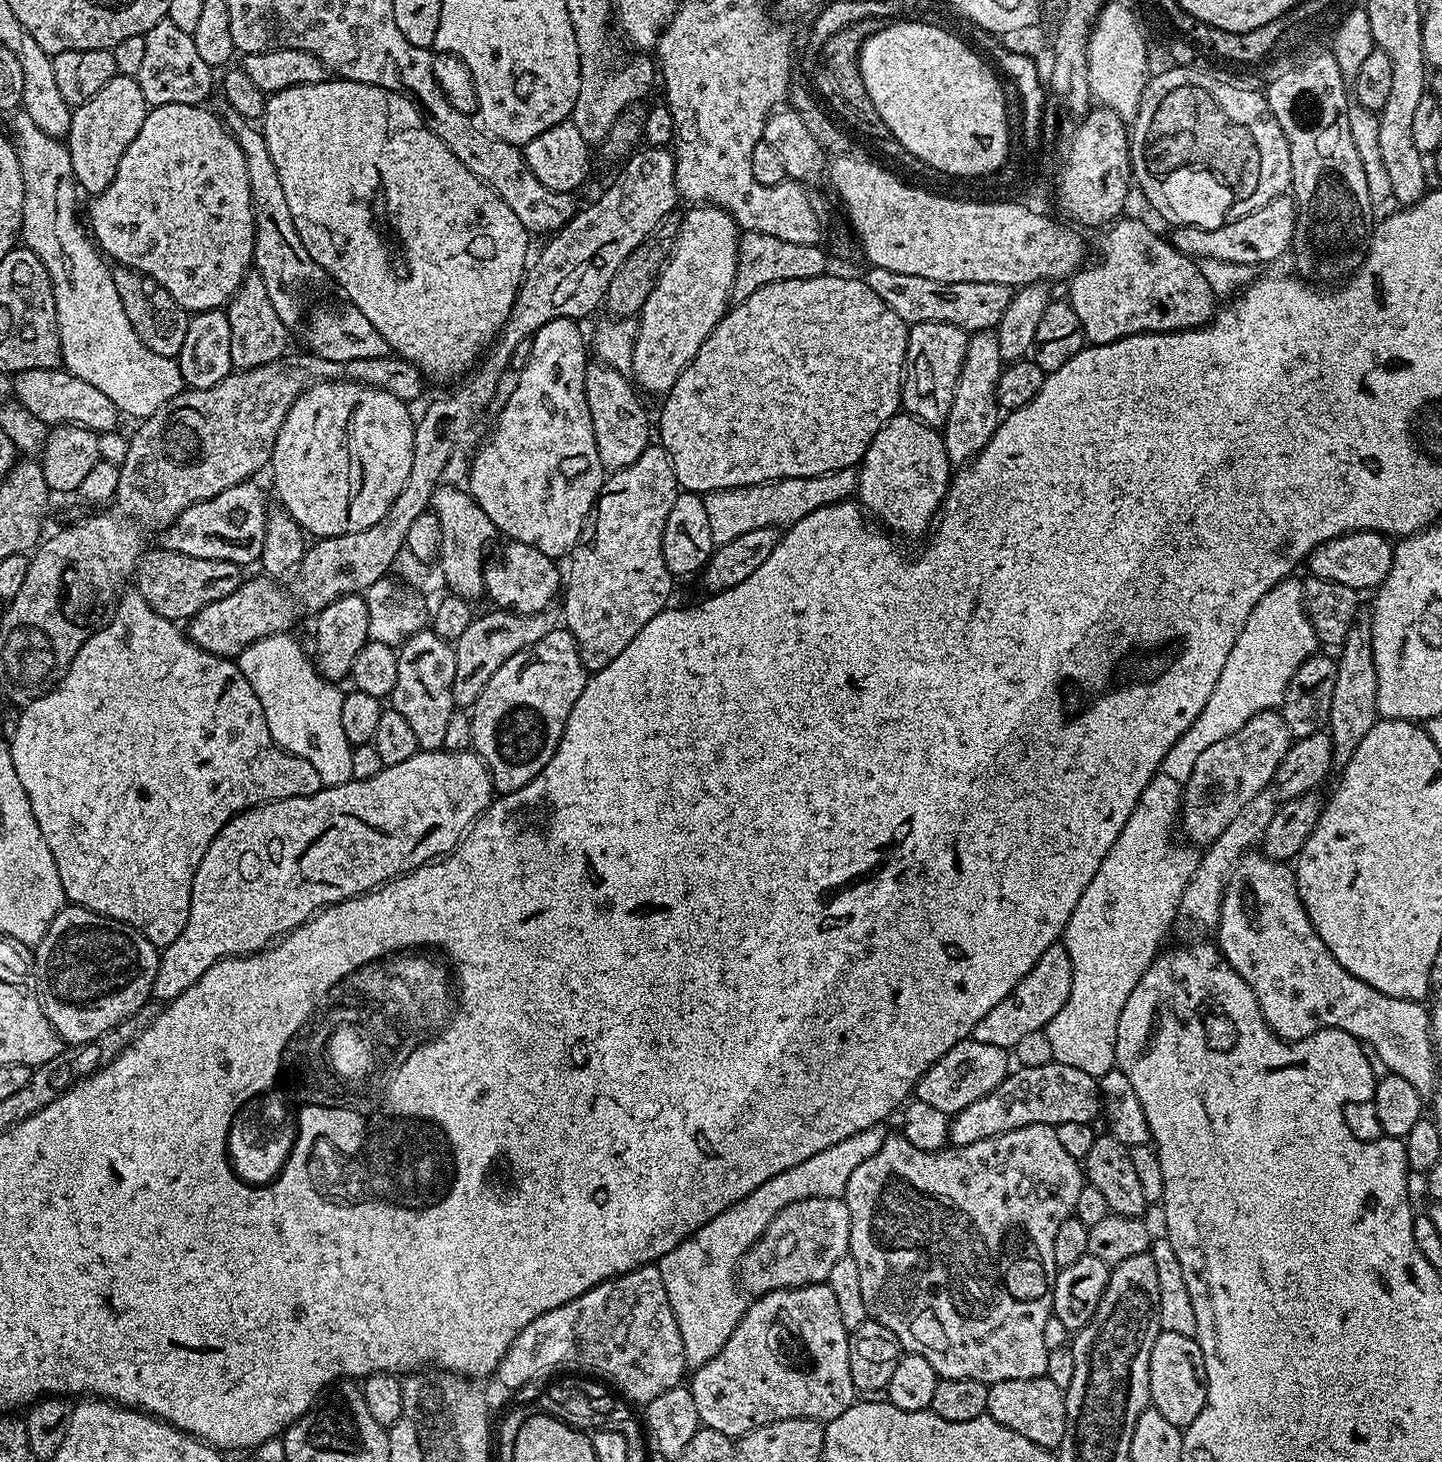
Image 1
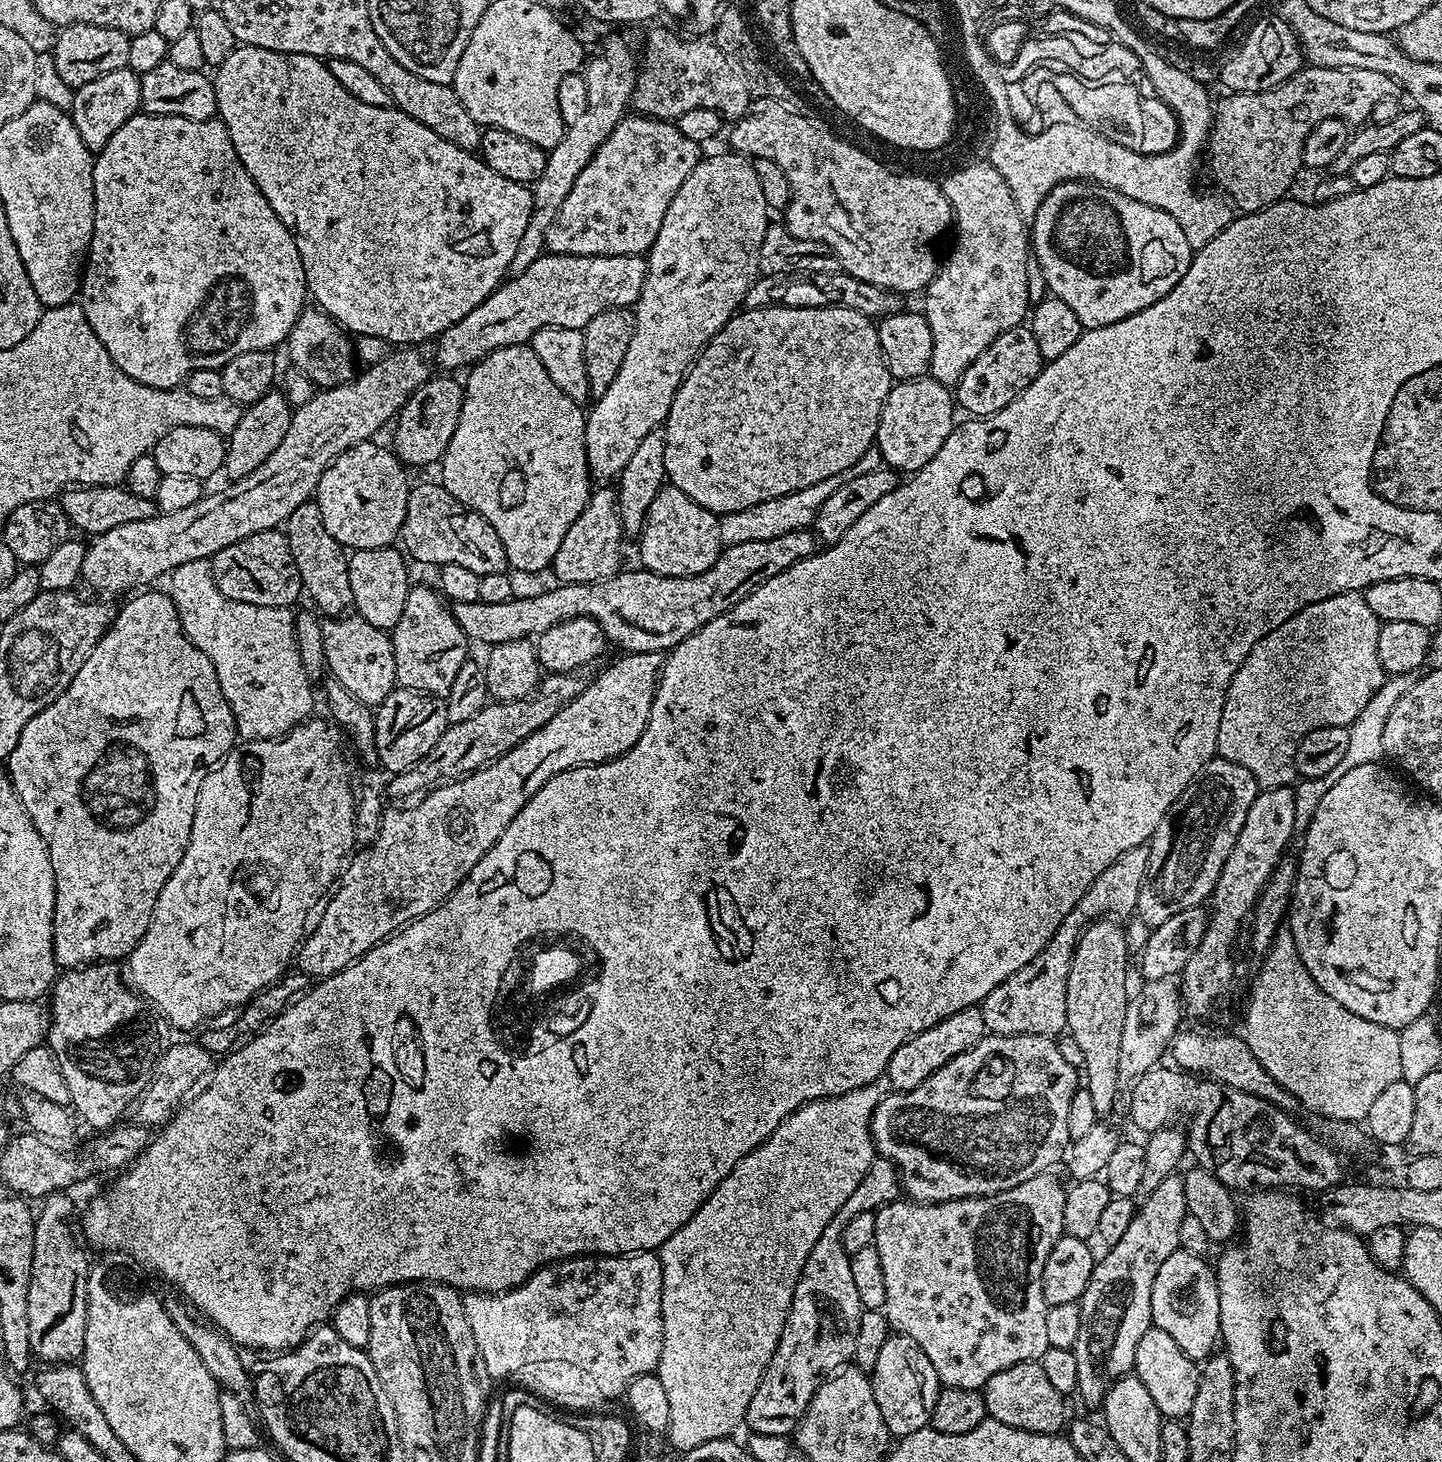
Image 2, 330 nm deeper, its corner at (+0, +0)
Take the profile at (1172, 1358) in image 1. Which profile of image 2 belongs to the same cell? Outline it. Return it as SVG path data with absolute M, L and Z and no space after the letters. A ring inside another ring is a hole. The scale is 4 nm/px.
M1153 1326L1142 1334L1142 1339L1136 1343L1132 1367L1142 1386L1146 1386L1150 1398L1154 1398L1154 1406L1158 1406L1161 1417L1179 1421L1188 1417L1194 1406L1194 1394L1198 1394L1200 1370L1197 1361L1178 1350L1166 1330Z

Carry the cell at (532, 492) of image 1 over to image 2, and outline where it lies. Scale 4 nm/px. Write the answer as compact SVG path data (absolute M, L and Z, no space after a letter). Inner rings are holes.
M528 344L494 350L468 374L458 430L454 430L454 438L450 438L450 446L444 451L439 479L458 502L494 526L507 552L509 569L540 572L551 565L562 538L566 538L566 530L582 514L594 491L584 437L585 409L556 385Z

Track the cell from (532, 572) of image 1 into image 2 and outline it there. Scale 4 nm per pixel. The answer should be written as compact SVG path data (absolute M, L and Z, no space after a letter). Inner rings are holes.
M443 483L420 484L408 494L406 518L402 529L402 548L420 564L457 564L474 570L480 577L486 574L508 572L507 552L502 538L477 512L466 507L444 488Z

